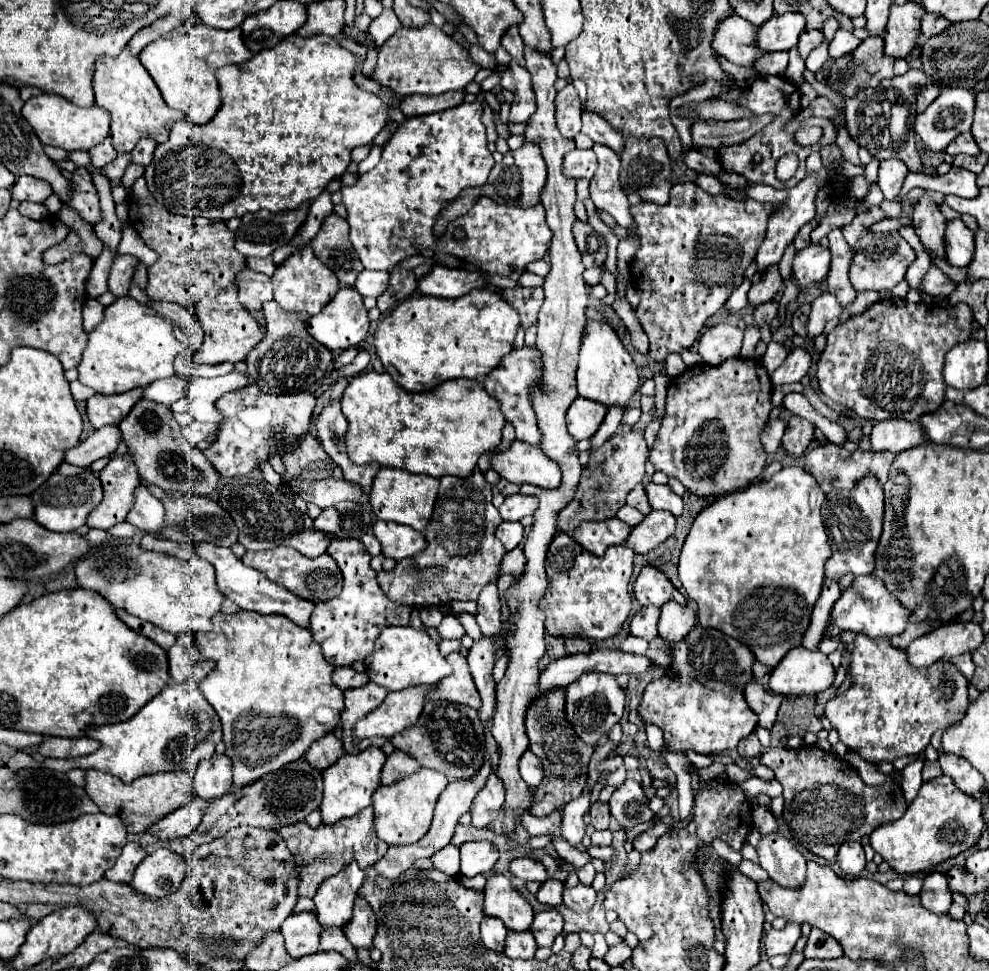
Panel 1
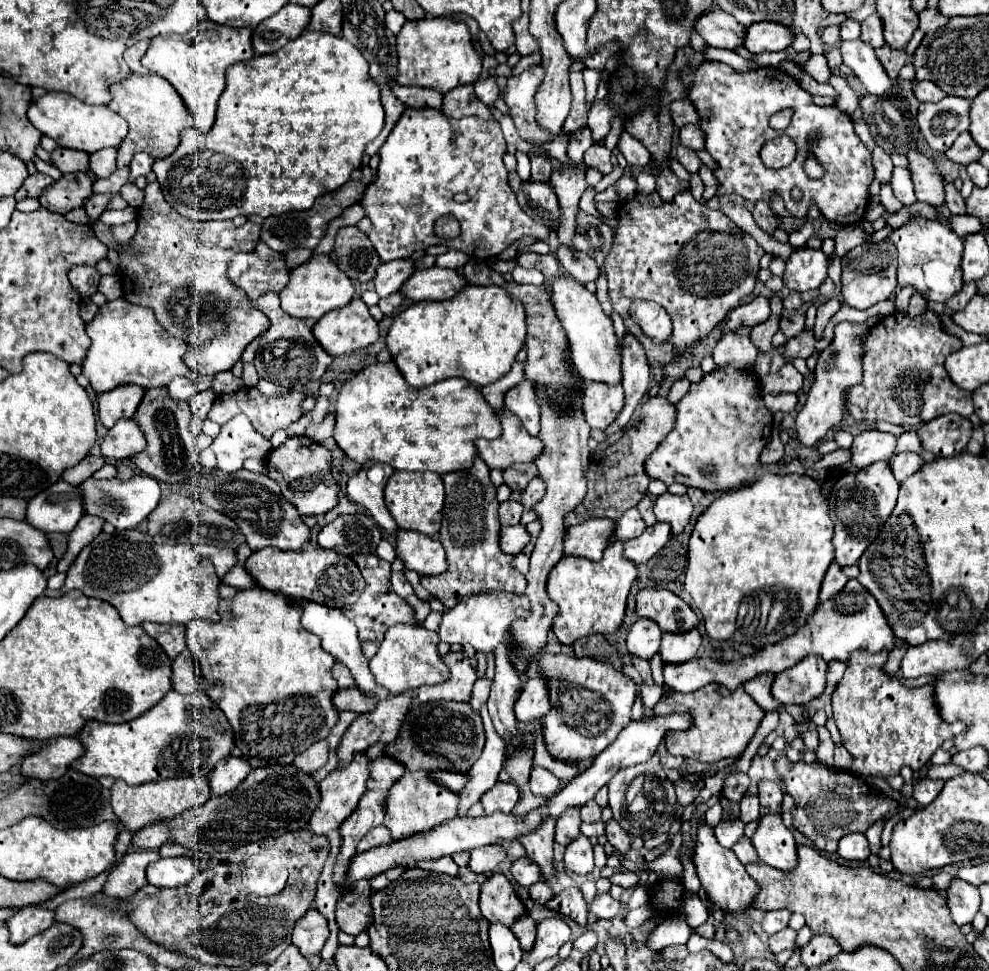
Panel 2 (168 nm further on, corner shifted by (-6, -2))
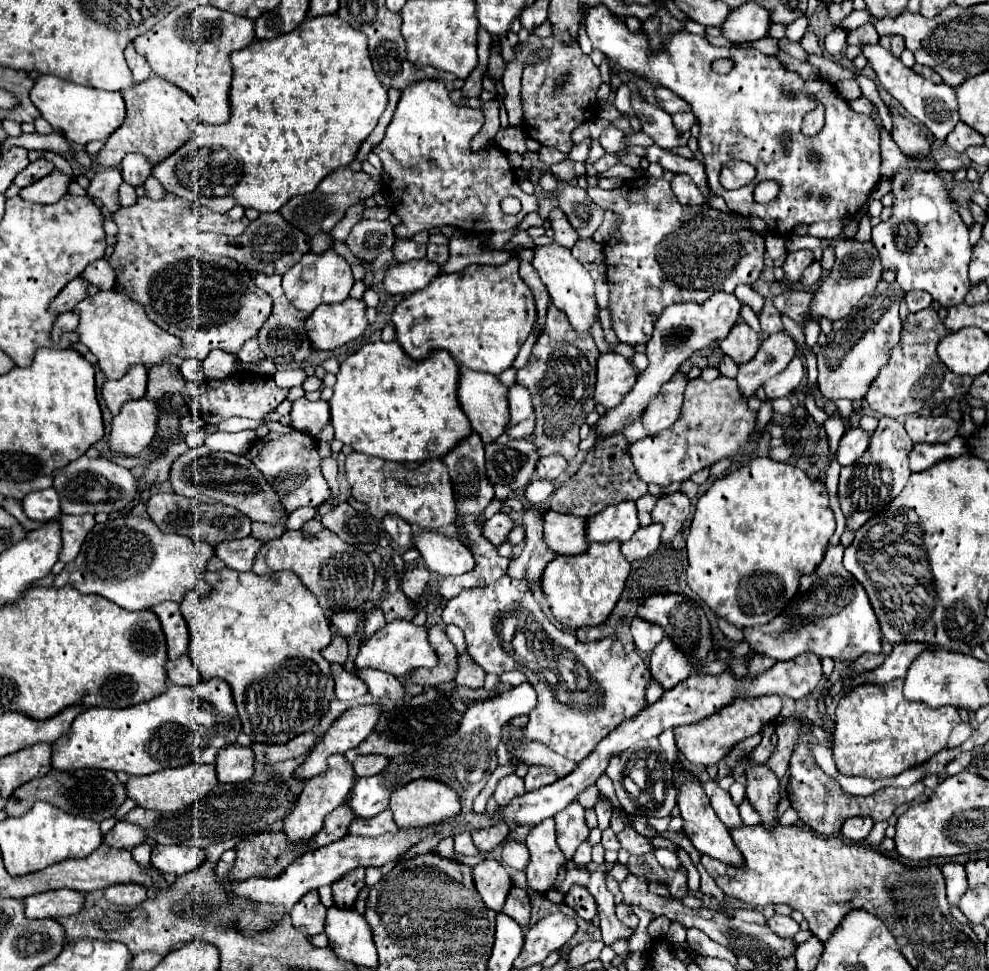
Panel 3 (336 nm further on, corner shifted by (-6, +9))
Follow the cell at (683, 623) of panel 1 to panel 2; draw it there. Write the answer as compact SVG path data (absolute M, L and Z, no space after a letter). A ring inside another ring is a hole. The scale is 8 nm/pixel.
M697 629L685 633L663 633L661 639L661 657L663 663L683 663L695 657L701 645L701 635Z

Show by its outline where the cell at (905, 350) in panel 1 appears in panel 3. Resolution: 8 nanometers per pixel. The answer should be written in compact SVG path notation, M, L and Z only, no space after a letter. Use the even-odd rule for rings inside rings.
M925 308L917 314L909 314L907 322L903 322L901 342L897 348L893 348L891 362L881 368L877 380L871 384L865 396L875 414L899 418L917 414L921 408L937 406L943 400L967 396L973 378L949 372L949 368L945 368L945 364L937 356L937 342L945 334L949 334L949 330L943 326L935 308Z

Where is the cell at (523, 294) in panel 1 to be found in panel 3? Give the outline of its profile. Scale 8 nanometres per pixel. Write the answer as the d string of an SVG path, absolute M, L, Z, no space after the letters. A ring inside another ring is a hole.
M551 304L543 336L535 342L529 364L517 372L515 380L531 392L537 418L533 444L537 446L541 458L549 454L561 454L569 460L579 452L579 428L587 422L589 412L595 410L593 384L597 358L599 348L593 336L587 332L575 332L567 316Z

